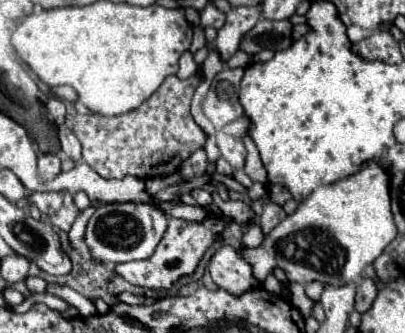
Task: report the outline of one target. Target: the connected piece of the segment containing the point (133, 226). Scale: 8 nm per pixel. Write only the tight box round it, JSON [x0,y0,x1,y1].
[85,203,165,263]

